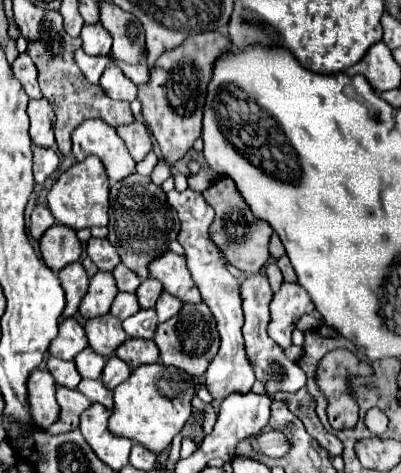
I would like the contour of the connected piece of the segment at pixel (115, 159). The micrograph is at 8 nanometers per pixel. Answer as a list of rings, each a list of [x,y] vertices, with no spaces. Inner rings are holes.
[[[87,119],[81,123],[81,127],[77,127],[77,131],[73,131],[73,155],[77,161],[97,155],[103,161],[111,183],[135,173],[135,161],[129,155],[123,139],[113,127],[101,123],[101,119]]]

